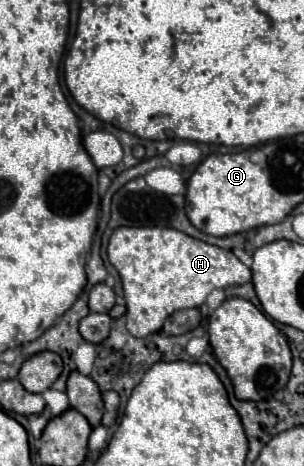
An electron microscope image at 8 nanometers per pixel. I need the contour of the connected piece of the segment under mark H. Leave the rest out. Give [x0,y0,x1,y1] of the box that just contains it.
[108,226,252,338]

